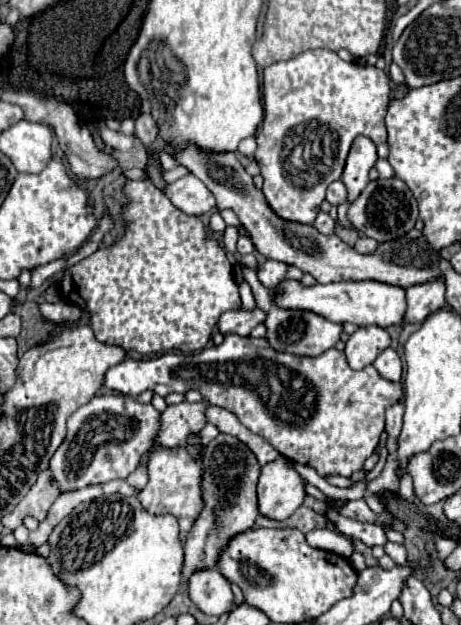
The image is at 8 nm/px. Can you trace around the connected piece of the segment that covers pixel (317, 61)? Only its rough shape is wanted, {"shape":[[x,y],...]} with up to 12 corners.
{"shape":[[328,49],[266,67],[254,159],[312,225],[358,135],[386,141],[390,77]]}

